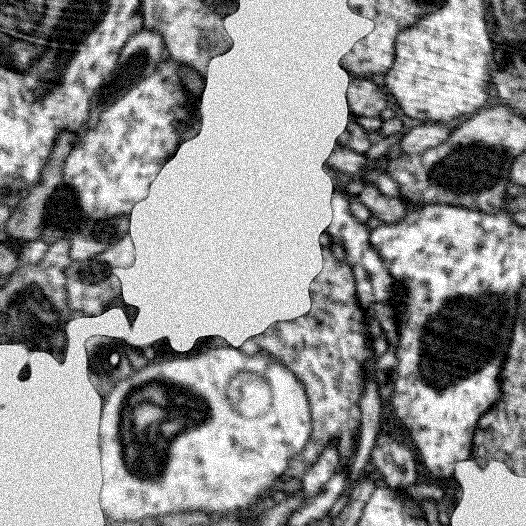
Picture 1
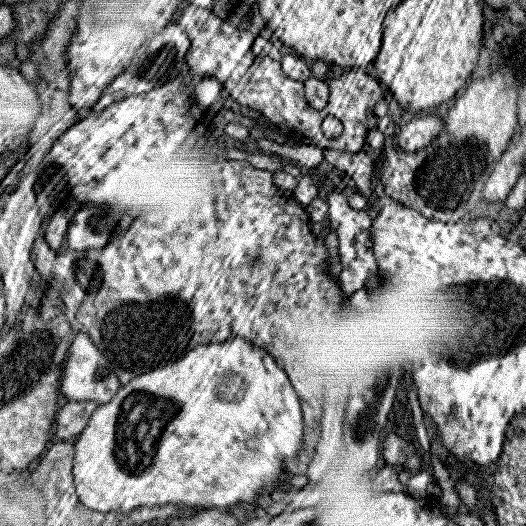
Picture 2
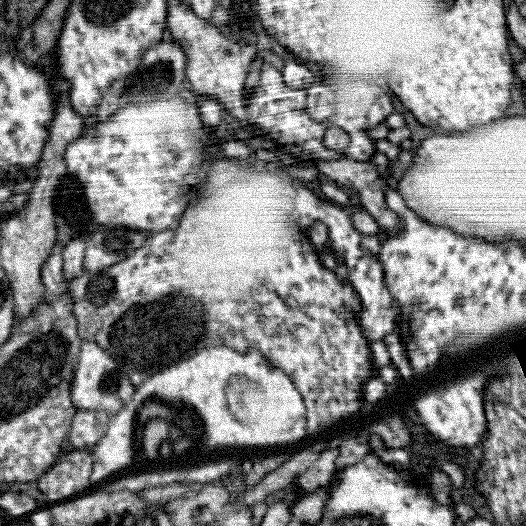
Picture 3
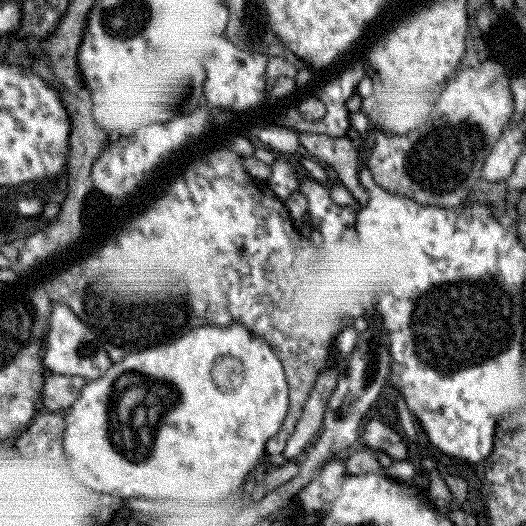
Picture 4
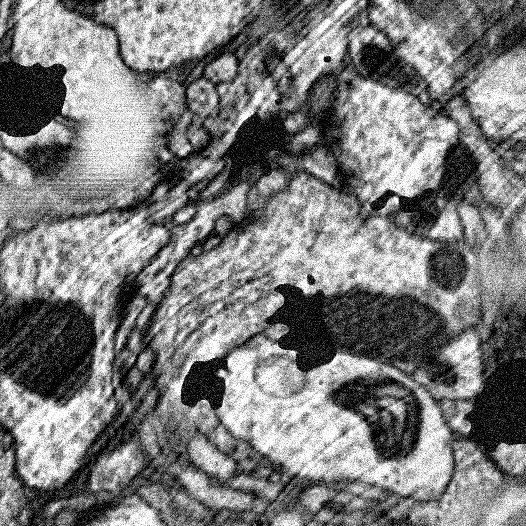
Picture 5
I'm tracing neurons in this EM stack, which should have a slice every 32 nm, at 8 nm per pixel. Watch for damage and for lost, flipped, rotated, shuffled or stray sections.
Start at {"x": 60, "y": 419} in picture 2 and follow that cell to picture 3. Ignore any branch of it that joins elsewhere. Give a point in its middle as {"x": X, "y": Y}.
{"x": 88, "y": 425}

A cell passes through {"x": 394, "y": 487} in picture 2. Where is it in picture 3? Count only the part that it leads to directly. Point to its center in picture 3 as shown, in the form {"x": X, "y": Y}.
{"x": 351, "y": 452}

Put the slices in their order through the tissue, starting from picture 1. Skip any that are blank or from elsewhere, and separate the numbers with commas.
1, 5, 3, 4, 2

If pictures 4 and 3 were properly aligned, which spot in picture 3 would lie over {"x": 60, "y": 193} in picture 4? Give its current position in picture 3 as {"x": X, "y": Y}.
{"x": 33, "y": 179}

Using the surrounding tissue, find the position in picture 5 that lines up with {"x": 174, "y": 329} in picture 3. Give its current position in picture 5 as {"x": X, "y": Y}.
{"x": 357, "y": 328}

